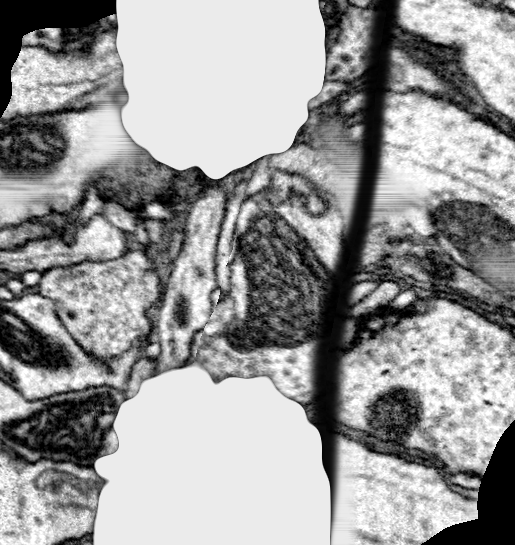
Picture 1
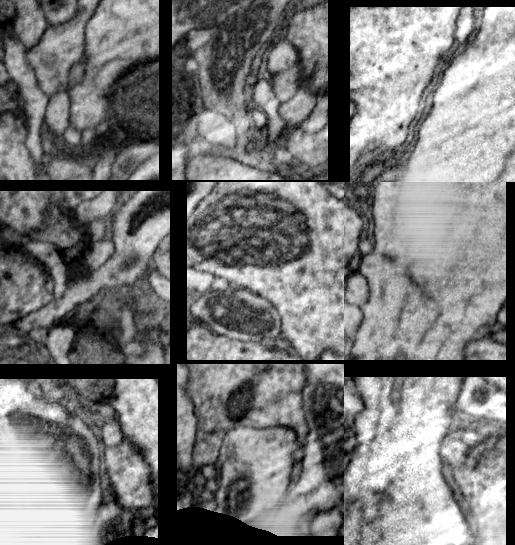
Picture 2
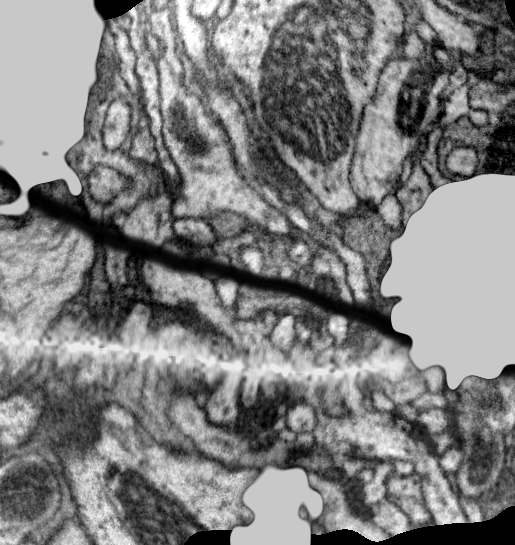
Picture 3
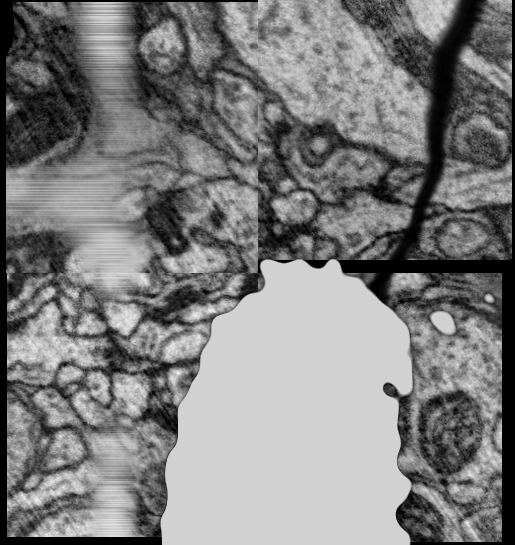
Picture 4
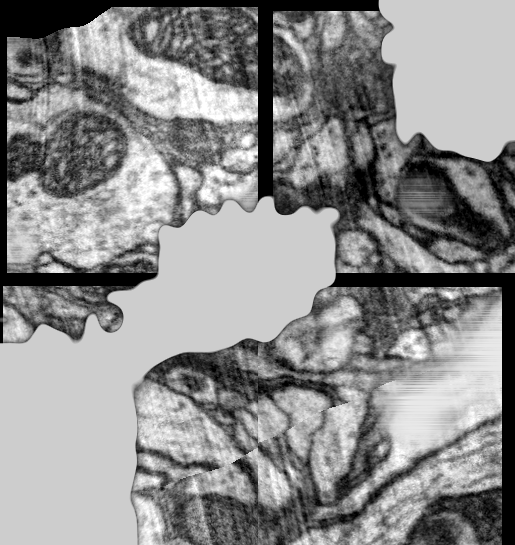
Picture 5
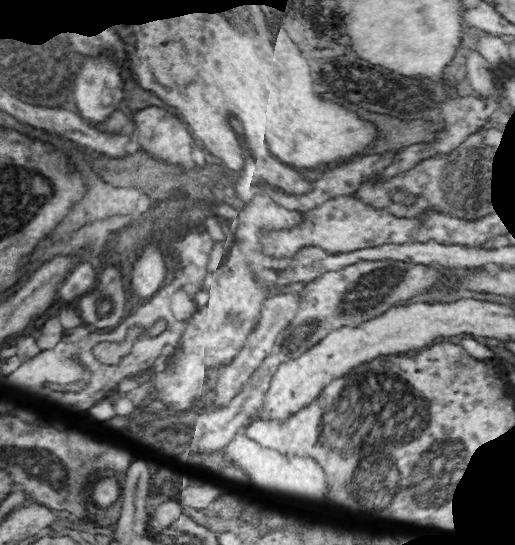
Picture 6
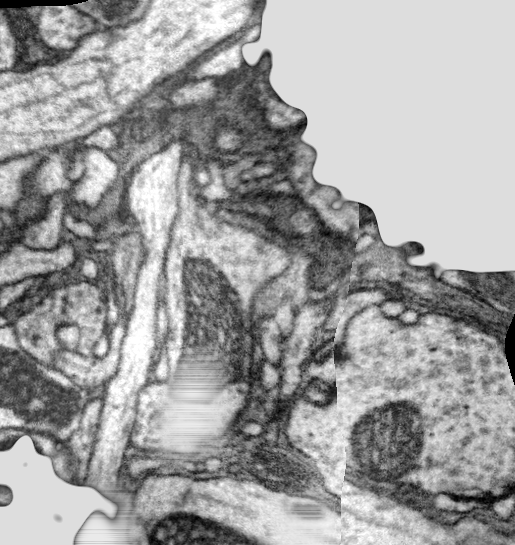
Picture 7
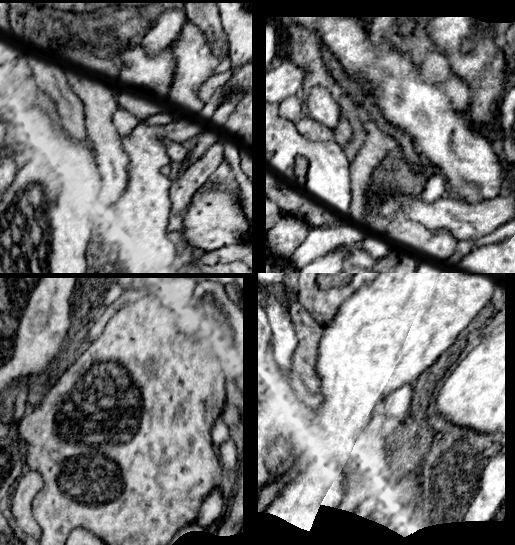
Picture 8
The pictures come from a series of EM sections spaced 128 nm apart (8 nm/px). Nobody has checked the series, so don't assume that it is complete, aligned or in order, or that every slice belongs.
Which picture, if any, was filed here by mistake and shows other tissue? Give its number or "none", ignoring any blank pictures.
none

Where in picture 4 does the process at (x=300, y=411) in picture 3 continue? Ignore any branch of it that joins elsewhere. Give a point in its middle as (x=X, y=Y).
(x=82, y=265)

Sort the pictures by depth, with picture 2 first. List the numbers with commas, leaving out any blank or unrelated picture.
2, 1, 7, 5, 8, 4, 6, 3

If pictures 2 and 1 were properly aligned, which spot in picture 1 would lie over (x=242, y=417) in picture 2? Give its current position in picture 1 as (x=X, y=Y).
(x=78, y=316)

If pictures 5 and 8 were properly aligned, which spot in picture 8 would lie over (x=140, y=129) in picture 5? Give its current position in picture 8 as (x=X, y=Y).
(x=84, y=356)

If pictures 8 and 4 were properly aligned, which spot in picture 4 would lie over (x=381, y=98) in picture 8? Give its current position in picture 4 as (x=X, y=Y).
(x=101, y=154)

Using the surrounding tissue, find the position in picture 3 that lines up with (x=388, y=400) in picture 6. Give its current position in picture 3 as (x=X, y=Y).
(x=288, y=79)

